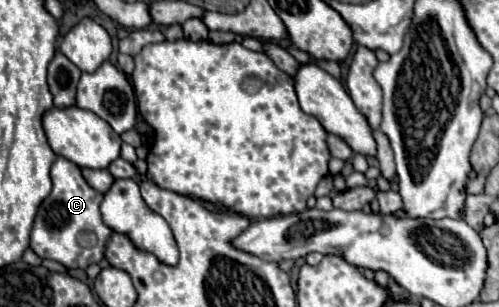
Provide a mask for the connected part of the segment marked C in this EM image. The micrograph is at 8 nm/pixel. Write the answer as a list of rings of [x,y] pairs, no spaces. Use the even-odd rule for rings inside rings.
[[[58,156],[52,164],[50,176],[52,192],[38,208],[34,228],[30,234],[30,248],[40,258],[56,260],[66,268],[88,268],[90,264],[102,260],[102,246],[106,244],[106,238],[110,238],[112,234],[112,230],[102,222],[102,194],[86,184],[80,168],[74,162],[62,156]]]

